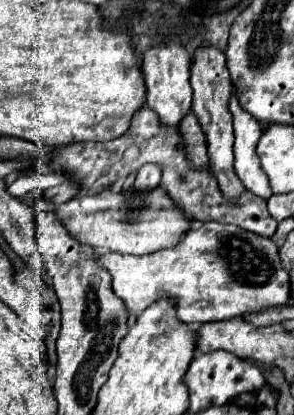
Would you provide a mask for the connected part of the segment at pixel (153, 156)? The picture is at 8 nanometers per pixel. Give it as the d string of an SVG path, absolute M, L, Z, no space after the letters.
M141 108L133 116L129 132L123 134L121 138L111 140L111 142L71 144L63 152L55 152L51 162L53 162L55 170L69 174L71 178L75 178L75 182L81 182L81 186L85 186L85 190L89 190L89 192L101 190L103 186L109 186L109 184L137 172L143 164L161 162L161 166L163 166L161 186L195 220L201 220L201 222L213 220L213 222L221 222L221 224L235 224L243 230L257 232L257 234L269 236L269 238L277 230L277 222L267 212L267 202L263 198L259 198L251 192L243 192L237 200L227 200L221 194L217 178L213 176L209 164L201 170L193 170L193 166L189 166L179 128L163 126L159 116L149 108Z

